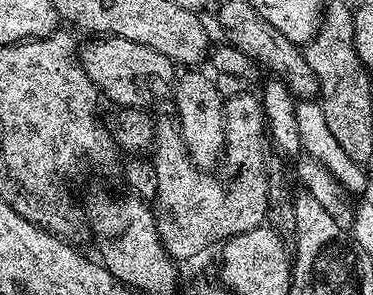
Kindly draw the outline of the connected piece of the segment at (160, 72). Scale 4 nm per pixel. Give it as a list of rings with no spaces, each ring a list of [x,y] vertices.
[[[106,35],[86,41],[89,42],[86,45],[84,42],[79,49],[81,70],[108,100],[110,97],[114,101],[114,106],[148,106],[147,103],[156,95],[157,88],[174,80],[174,63],[149,46],[132,42],[131,39]]]

